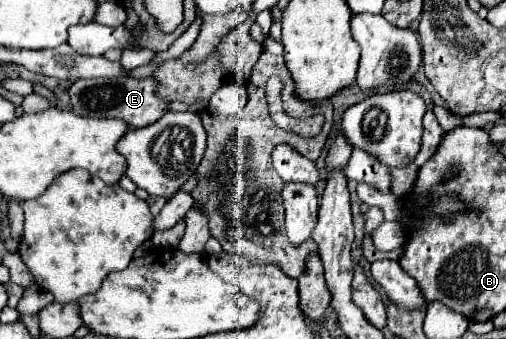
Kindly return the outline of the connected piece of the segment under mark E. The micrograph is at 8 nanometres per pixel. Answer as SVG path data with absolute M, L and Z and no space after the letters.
M114 77L114 79L80 79L70 87L72 111L88 117L116 117L124 119L132 127L146 127L156 123L168 113L170 101L160 97L158 83L152 77L134 79L134 77Z

